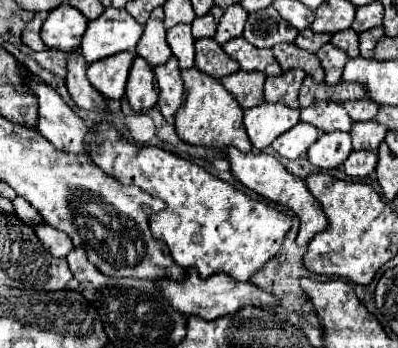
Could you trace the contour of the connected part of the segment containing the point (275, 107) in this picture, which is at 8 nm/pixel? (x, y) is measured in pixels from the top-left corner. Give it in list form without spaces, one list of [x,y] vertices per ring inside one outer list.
[[[268,104],[254,106],[244,112],[244,128],[252,146],[262,152],[270,146],[280,134],[298,124],[298,110],[292,110],[284,104]]]

